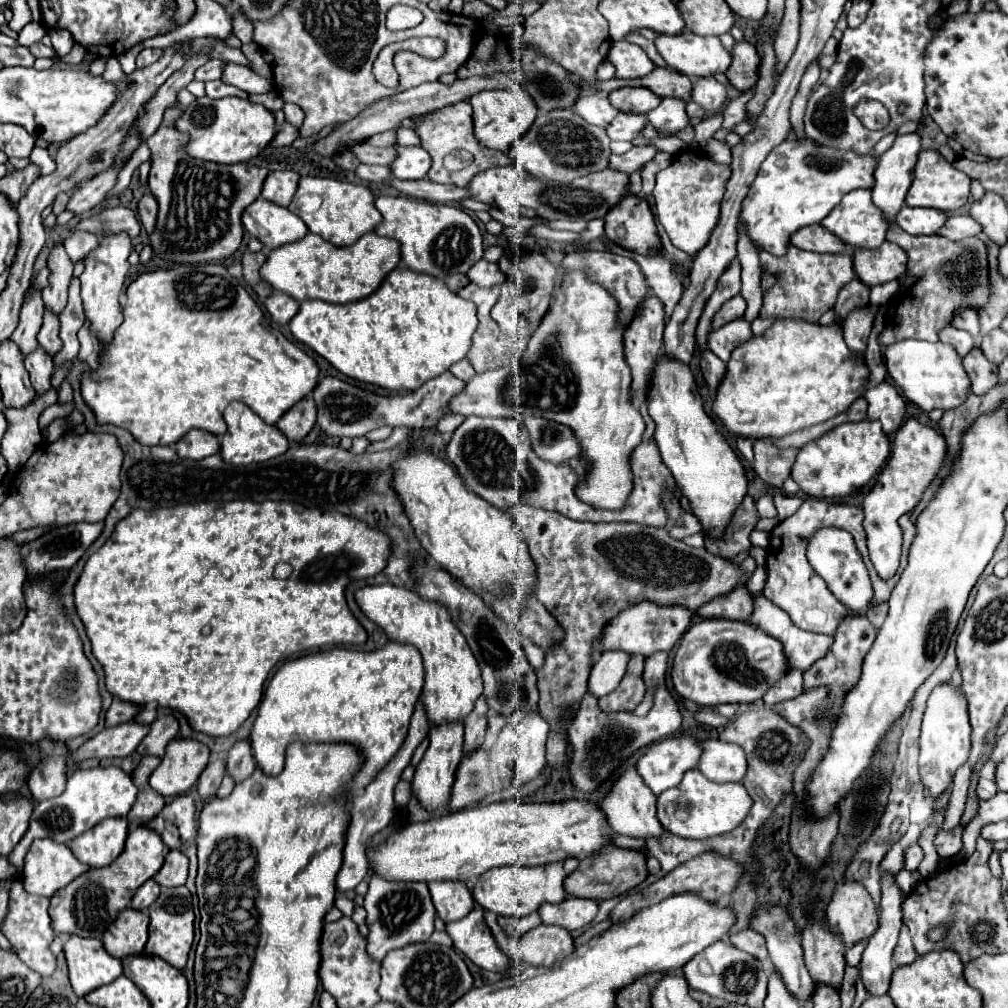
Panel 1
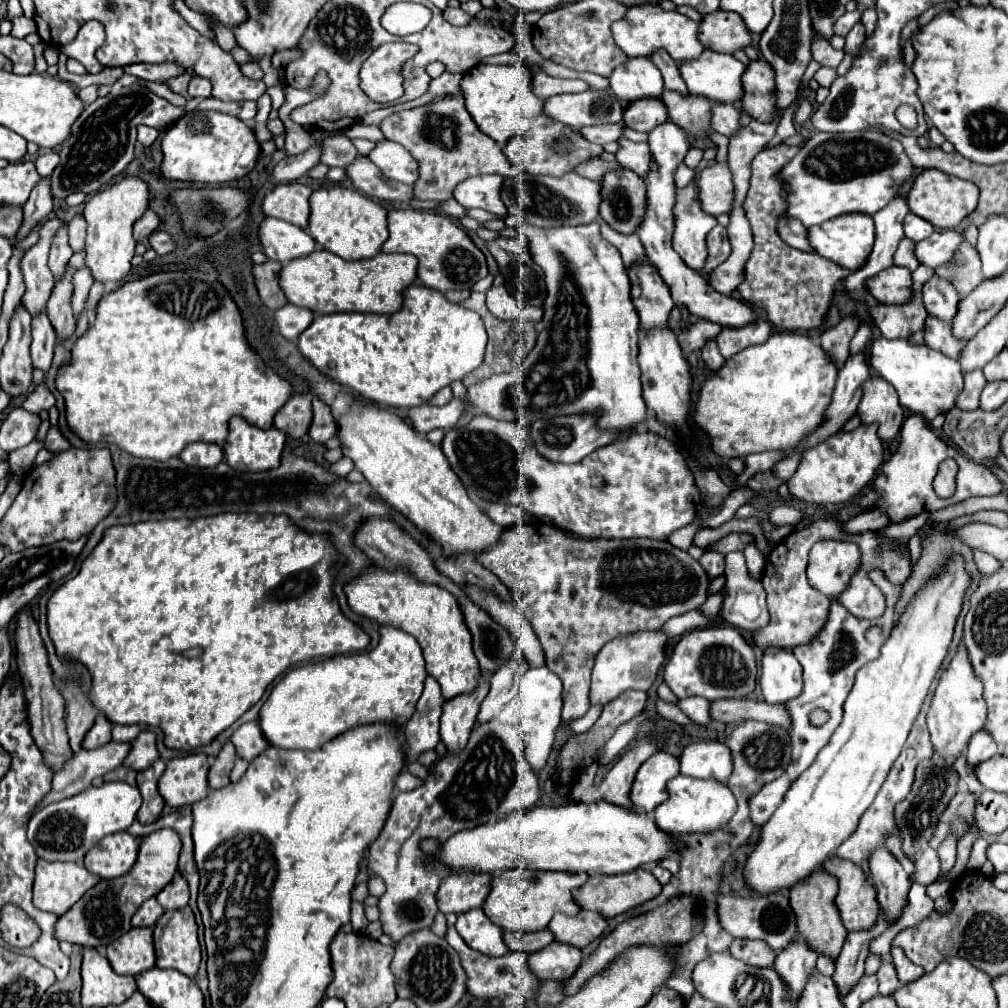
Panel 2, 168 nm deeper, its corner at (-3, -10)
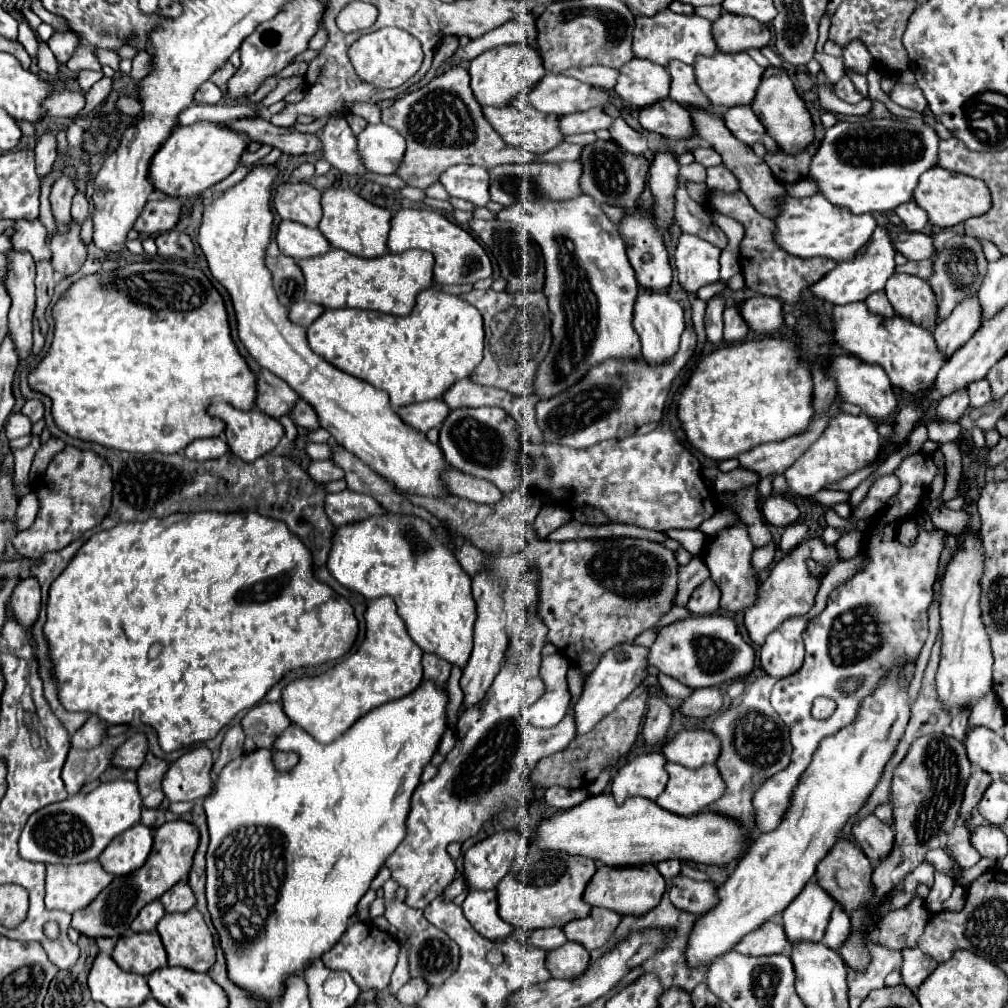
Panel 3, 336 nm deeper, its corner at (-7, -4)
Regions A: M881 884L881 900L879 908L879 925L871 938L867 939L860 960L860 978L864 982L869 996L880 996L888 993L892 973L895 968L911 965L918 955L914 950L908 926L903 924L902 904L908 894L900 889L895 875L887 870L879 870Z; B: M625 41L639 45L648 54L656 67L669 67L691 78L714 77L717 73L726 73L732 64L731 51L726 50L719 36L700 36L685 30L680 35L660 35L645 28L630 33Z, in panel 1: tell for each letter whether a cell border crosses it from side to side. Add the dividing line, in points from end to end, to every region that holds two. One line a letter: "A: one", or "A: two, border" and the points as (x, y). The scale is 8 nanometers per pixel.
A: two, border (903, 924), (892, 951), (892, 964), (895, 967)
B: two, border (658, 34), (654, 40), (655, 47), (659, 55), (669, 66)

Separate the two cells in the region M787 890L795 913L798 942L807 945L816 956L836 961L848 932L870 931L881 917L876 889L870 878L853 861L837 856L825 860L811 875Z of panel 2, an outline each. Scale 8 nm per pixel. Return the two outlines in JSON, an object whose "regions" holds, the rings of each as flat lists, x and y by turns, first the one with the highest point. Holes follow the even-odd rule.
{"regions":[[[837,856,825,860,822,865,826,871,838,879,838,892,834,901,847,932,870,931,876,927,878,919,881,917,881,910,876,898,874,884,870,882,870,878,866,877,864,871,853,861]],[[821,864,812,871,811,875,801,879,787,890,791,908,795,913,798,942,807,945,816,953,816,956,824,956,836,961,848,935,834,901,838,892,838,879,826,871]]]}

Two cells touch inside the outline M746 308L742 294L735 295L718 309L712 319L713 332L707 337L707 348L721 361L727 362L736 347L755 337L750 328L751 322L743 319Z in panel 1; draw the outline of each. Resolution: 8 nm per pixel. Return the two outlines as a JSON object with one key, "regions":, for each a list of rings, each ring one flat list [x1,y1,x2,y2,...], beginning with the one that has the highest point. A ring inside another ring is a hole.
{"regions":[[[742,294,735,295,728,299,712,319,711,328,713,330,720,329,720,326,727,325,729,321,743,318,747,308,747,303]],[[743,318,729,321,727,325,710,332,707,337,707,348,721,361,727,362,736,347,755,337,750,325,751,322]]]}

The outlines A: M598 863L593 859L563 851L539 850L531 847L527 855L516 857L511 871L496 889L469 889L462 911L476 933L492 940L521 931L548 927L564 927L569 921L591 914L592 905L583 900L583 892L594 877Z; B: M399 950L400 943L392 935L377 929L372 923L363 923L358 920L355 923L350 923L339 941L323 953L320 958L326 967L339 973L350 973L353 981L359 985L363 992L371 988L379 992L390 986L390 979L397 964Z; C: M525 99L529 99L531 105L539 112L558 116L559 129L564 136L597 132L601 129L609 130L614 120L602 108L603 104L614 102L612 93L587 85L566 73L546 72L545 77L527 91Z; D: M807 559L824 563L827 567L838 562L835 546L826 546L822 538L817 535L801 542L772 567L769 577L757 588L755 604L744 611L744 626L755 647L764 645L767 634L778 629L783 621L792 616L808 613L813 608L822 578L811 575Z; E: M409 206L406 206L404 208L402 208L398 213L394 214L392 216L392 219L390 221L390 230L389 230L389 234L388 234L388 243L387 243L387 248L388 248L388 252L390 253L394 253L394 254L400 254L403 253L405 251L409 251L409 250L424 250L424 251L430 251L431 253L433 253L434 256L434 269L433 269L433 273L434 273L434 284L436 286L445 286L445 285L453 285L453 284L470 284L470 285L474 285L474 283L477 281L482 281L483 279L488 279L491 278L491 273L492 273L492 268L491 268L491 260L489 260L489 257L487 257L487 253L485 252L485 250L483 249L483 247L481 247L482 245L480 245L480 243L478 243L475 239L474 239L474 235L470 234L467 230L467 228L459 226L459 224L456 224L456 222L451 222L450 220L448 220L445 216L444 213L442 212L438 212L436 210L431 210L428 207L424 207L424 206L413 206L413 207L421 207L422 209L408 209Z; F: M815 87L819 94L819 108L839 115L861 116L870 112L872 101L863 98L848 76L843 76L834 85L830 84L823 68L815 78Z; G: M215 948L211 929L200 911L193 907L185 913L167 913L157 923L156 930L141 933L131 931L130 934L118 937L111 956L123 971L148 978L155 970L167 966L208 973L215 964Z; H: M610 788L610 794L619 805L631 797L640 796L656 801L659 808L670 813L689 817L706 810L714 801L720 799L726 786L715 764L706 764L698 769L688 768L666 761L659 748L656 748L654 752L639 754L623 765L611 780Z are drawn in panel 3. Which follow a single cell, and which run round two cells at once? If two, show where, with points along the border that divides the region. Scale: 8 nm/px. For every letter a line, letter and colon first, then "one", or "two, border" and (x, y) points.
A: two, border (496, 888), (497, 912), (515, 929)
B: one
C: two, border (601, 108), (593, 106), (583, 110), (563, 113), (558, 116)
D: one
E: one
F: two, border (833, 85), (834, 92), (847, 102), (855, 103), (863, 98)
G: two, border (156, 930), (164, 947), (168, 965)
H: two, border (668, 762), (663, 767), (667, 774), (667, 782), (656, 797), (656, 800)

